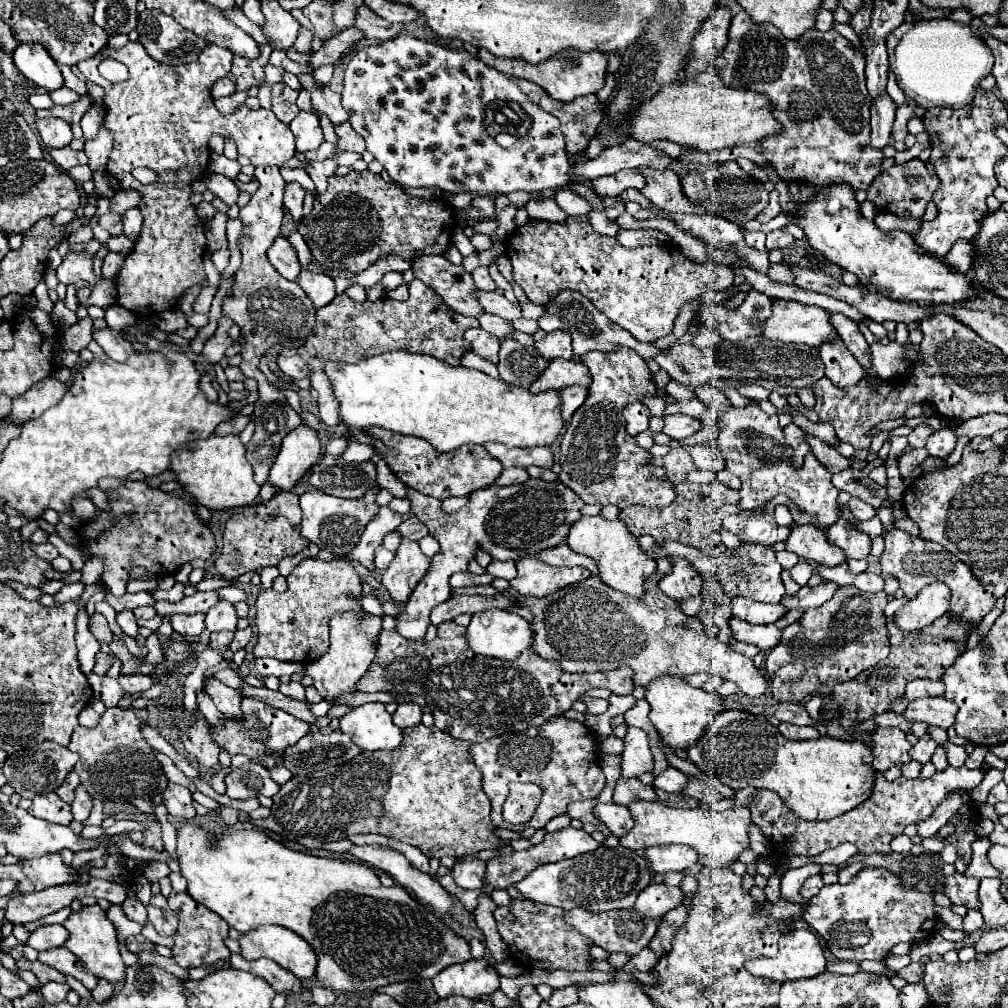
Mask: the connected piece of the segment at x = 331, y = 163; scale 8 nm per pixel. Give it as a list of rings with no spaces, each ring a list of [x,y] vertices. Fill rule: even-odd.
[[[335,156],[325,160],[325,162],[315,162],[311,166],[307,166],[307,174],[311,176],[311,180],[315,182],[317,190],[325,190],[327,188],[327,178],[337,170],[337,164],[335,164]]]

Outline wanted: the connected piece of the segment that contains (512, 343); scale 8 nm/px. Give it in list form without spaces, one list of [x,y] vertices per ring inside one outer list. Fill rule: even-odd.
[[[503,340],[499,350],[499,374],[501,380],[515,386],[531,386],[547,368],[547,360],[535,346],[523,346],[517,340]]]

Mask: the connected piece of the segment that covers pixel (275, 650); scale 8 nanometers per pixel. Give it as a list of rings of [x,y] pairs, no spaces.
[[[303,560],[287,578],[287,590],[265,590],[257,598],[257,644],[255,658],[269,656],[285,662],[309,664],[329,650],[329,620],[339,612],[363,612],[359,598],[363,594],[359,574],[343,560]]]

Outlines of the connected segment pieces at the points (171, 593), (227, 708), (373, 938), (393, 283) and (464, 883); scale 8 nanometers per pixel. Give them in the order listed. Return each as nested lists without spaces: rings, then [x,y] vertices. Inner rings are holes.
[[[177,582],[173,588],[169,590],[157,590],[157,592],[149,592],[155,600],[167,600],[167,602],[181,602],[183,600],[183,590],[185,590],[185,584]]]
[[[205,680],[205,690],[211,696],[213,704],[217,706],[219,712],[223,712],[229,720],[243,720],[243,712],[241,712],[241,694],[225,684],[221,684],[219,680]]]
[[[185,822],[179,828],[177,840],[181,874],[189,882],[187,892],[197,902],[219,914],[231,928],[239,932],[249,932],[265,924],[277,924],[297,932],[315,948],[319,958],[315,976],[327,988],[341,992],[377,990],[379,986],[403,982],[409,978],[409,974],[433,978],[447,966],[473,958],[465,938],[461,938],[433,912],[413,900],[405,888],[385,888],[367,864],[341,862],[295,852],[271,840],[257,828],[213,836],[211,832]]]
[[[387,272],[387,274],[381,278],[383,290],[393,290],[393,288],[399,288],[399,286],[403,286],[403,284],[407,284],[407,282],[403,280],[403,274],[401,274],[401,272]]]
[[[457,860],[453,866],[453,878],[461,888],[481,890],[485,876],[483,860]]]

